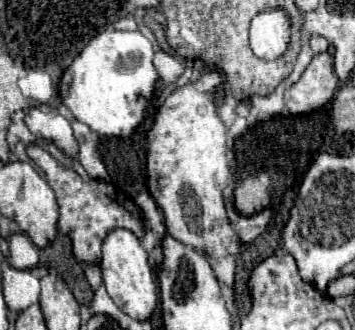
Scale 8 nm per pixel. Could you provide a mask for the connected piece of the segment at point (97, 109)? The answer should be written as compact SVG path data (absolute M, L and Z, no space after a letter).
M105 29L75 57L61 77L59 93L73 117L105 137L129 139L145 121L147 103L155 93L159 73L153 65L155 47L141 31Z

